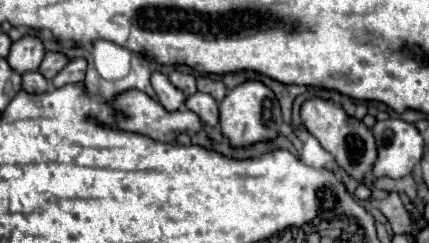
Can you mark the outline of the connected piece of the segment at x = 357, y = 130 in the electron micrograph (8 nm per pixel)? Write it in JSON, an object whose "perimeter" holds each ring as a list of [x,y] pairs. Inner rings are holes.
{"perimeter":[[[317,96],[303,102],[301,120],[303,120],[303,126],[319,140],[319,144],[335,156],[337,164],[345,172],[349,172],[349,176],[353,176],[355,180],[365,178],[365,172],[371,168],[371,164],[375,164],[377,150],[375,150],[375,138],[373,138],[371,130],[363,124],[363,120],[351,118],[333,100],[325,100],[325,98],[317,98]]]}

